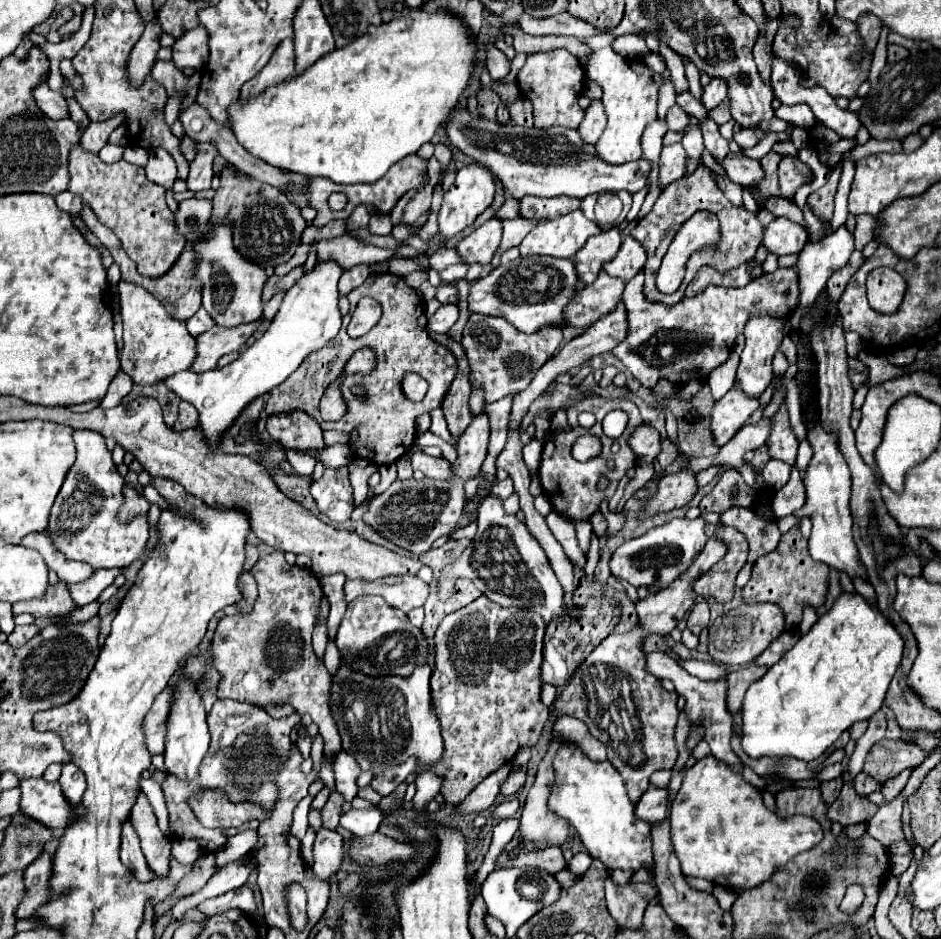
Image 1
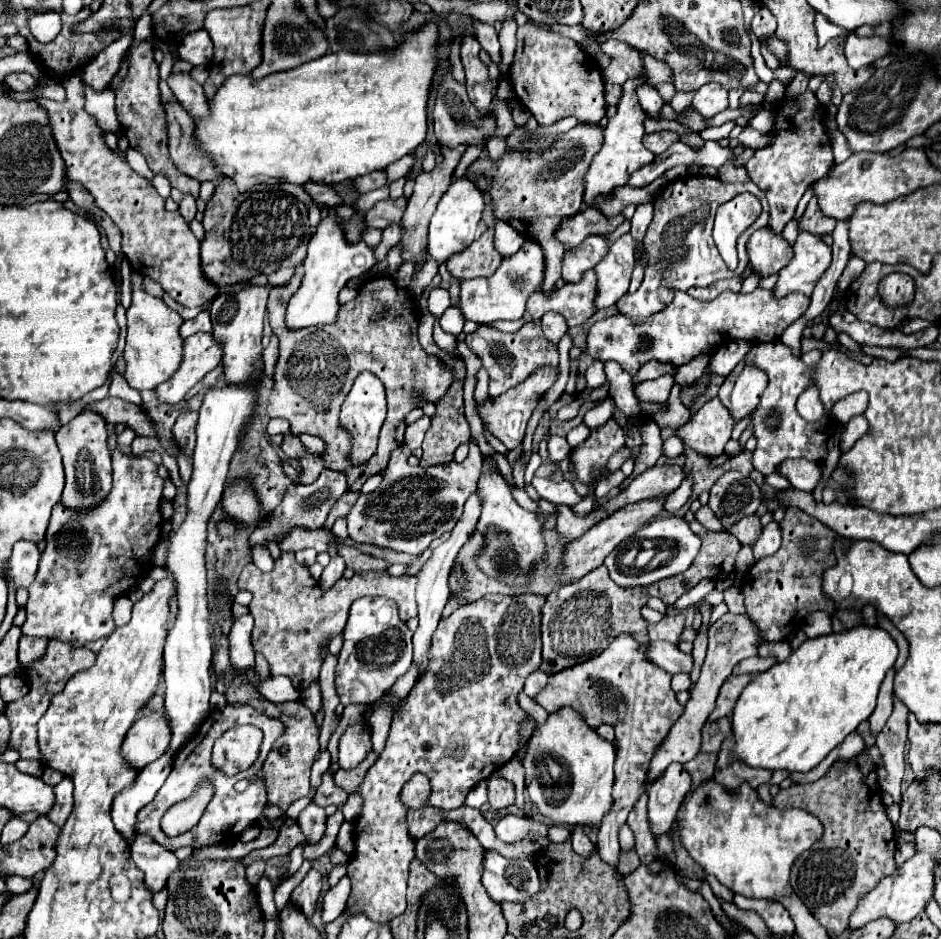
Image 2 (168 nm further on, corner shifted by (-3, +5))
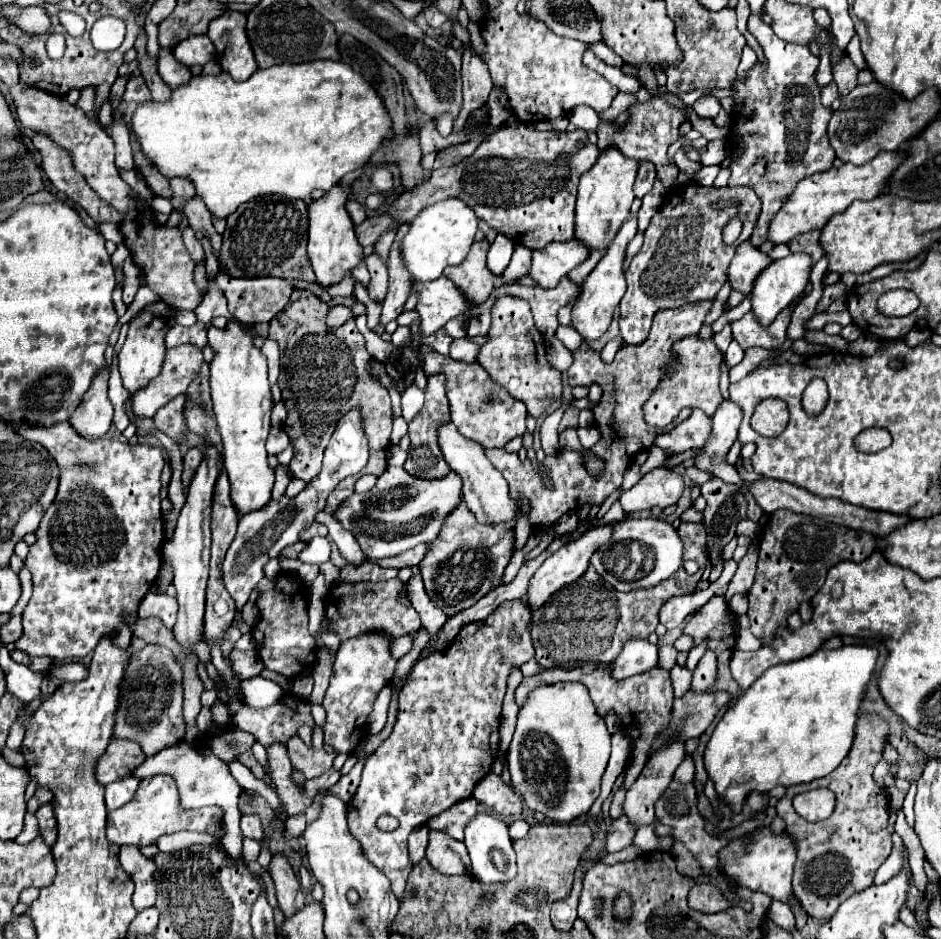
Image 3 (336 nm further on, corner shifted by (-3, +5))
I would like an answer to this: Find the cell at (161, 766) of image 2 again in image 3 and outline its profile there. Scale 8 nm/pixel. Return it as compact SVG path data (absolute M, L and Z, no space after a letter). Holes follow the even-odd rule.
M127 776L125 780L115 780L115 782L107 784L105 786L107 810L115 810L115 808L121 808L123 804L131 802L137 786L139 786L139 780L135 780L133 776Z

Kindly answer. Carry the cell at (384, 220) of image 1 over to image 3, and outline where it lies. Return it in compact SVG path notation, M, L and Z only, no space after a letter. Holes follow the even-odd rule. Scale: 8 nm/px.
M533 124L517 128L501 128L487 136L471 160L449 168L433 170L429 182L411 192L404 192L391 206L391 212L367 218L355 226L361 246L375 244L383 232L397 222L411 222L425 206L447 198L469 200L477 218L485 220L493 230L523 244L527 248L545 248L551 242L569 242L575 232L575 196L581 174L585 174L599 158L599 148L589 142L585 130L575 132L539 132Z

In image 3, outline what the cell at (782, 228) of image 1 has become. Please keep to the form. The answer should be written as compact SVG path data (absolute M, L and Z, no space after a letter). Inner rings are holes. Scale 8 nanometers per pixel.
M749 240L737 246L737 252L727 268L727 282L731 284L731 290L737 290L741 294L751 292L751 284L765 268L765 264L771 264L771 258L763 254L759 248L755 248Z

